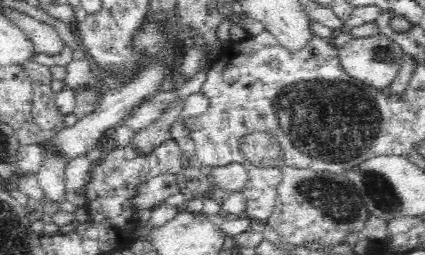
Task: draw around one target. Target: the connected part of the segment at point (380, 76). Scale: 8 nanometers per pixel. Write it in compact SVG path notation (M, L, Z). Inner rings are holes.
M384 33L368 37L353 37L338 50L342 69L348 76L379 90L386 90L393 82L400 67L401 55L404 53L401 45Z

